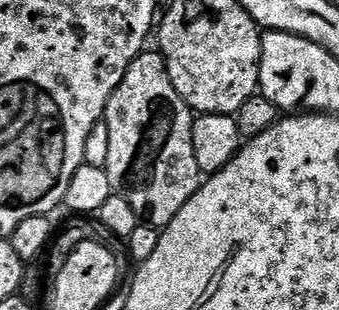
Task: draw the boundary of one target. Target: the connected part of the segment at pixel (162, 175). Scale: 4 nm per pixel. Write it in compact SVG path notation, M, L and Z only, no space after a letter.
M146 50L141 52L131 62L123 82L111 94L105 107L103 123L111 130L111 147L107 149L105 173L116 195L127 198L137 211L138 217L146 224L163 230L187 206L189 199L200 190L203 183L203 173L199 170L199 162L195 162L195 146L193 145L193 122L195 113L183 102L181 95L169 77L165 59L160 51Z

